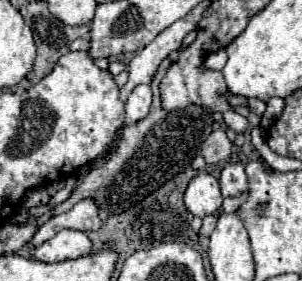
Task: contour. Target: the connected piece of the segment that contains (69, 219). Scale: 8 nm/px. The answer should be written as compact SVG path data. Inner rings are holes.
M78 201L70 211L52 217L48 223L44 223L36 235L32 237L30 245L38 247L52 239L60 229L78 229L78 231L98 231L102 225L98 217L98 205L94 201Z

